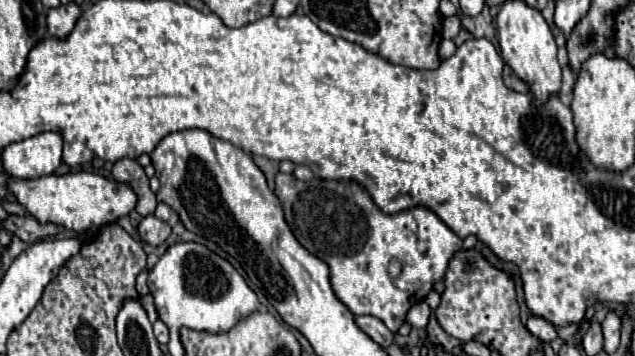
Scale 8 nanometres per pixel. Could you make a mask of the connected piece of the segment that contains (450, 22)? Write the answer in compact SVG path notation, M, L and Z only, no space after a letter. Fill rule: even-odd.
M460 17L444 19L444 39L454 39L460 33Z

